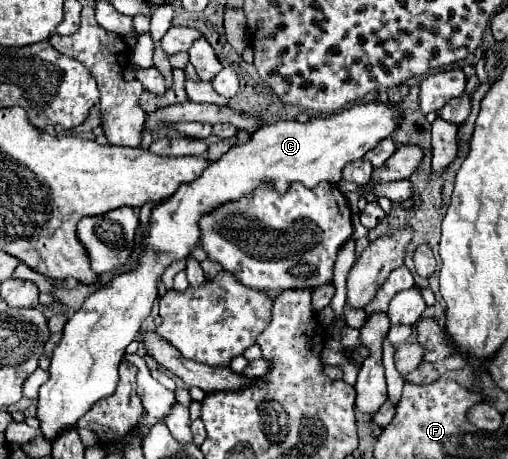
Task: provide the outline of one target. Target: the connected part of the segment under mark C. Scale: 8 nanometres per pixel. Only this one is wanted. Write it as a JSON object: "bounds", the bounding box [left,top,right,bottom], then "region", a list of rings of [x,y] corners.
{"bounds":[37,102,401,442],"region":[[[367,102],[331,116],[315,116],[305,124],[293,120],[261,126],[249,142],[233,146],[195,182],[181,186],[175,196],[153,206],[141,262],[131,272],[117,276],[111,286],[91,294],[81,310],[77,310],[65,324],[63,338],[55,346],[51,358],[49,380],[39,388],[37,398],[37,420],[41,422],[43,438],[53,442],[59,434],[75,428],[77,420],[85,416],[97,400],[115,392],[119,362],[125,356],[127,344],[137,338],[143,320],[157,300],[157,282],[169,264],[187,258],[199,244],[197,222],[203,212],[217,208],[227,200],[239,200],[241,196],[251,194],[261,182],[275,184],[279,192],[285,192],[291,182],[301,182],[307,188],[315,188],[321,180],[337,184],[345,164],[363,158],[365,152],[399,128],[399,114],[401,112],[395,106]]]}

